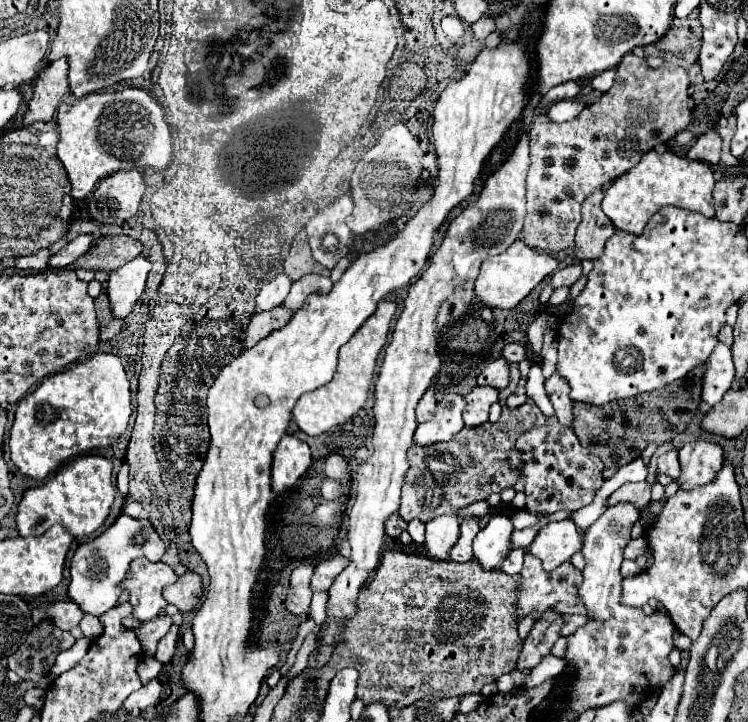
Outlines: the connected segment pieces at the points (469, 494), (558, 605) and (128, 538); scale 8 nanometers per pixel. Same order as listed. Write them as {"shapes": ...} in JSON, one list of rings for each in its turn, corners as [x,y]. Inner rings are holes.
{"shapes":[[[[527,400],[519,408],[503,408],[501,420],[491,424],[485,422],[473,430],[461,430],[453,440],[439,442],[433,446],[411,446],[407,450],[409,470],[403,482],[401,506],[397,514],[409,522],[413,518],[421,520],[423,524],[443,516],[455,514],[459,508],[485,500],[491,492],[501,492],[511,488],[513,482],[521,476],[517,470],[505,462],[505,452],[513,448],[513,442],[533,426],[543,426],[545,416],[533,400]]],[[[525,554],[523,570],[521,570],[521,584],[517,590],[517,602],[515,602],[515,618],[523,620],[531,612],[535,612],[535,622],[541,620],[543,612],[555,610],[559,614],[581,614],[581,604],[577,602],[577,586],[581,584],[581,572],[573,568],[569,562],[561,564],[553,572],[545,572],[541,566],[541,560]]],[[[121,514],[113,526],[109,526],[95,540],[77,548],[71,560],[71,584],[69,584],[69,600],[81,608],[83,614],[101,616],[109,608],[115,606],[119,594],[123,592],[121,582],[129,578],[129,566],[135,558],[147,558],[151,562],[161,560],[165,554],[165,544],[151,526],[149,520],[135,520],[127,514]]]]}

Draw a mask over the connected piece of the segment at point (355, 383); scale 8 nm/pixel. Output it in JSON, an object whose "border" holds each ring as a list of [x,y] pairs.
{"border":[[[381,300],[377,304],[375,314],[371,314],[371,318],[353,334],[353,338],[341,346],[339,364],[337,364],[337,372],[335,372],[333,380],[321,388],[313,390],[313,392],[303,394],[297,400],[297,404],[293,406],[293,420],[301,432],[305,432],[309,436],[323,434],[329,428],[347,422],[351,416],[355,416],[363,408],[363,404],[367,402],[367,396],[369,396],[369,386],[373,380],[375,362],[377,362],[381,348],[387,342],[389,324],[391,324],[395,310],[397,310],[395,302]]]}

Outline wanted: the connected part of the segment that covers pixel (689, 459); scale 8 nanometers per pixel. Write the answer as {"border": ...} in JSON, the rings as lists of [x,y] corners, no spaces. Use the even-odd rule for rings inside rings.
{"border":[[[707,440],[691,442],[679,450],[679,464],[681,464],[681,476],[677,478],[679,488],[691,490],[695,486],[705,486],[715,480],[715,474],[723,466],[723,450],[721,446]]]}

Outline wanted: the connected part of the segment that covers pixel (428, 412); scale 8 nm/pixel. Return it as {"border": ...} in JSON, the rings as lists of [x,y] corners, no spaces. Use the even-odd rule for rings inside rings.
{"border":[[[429,388],[429,390],[423,394],[423,398],[419,400],[419,404],[417,404],[417,424],[427,422],[427,420],[433,418],[435,404],[437,404],[437,402],[435,402],[435,388]]]}

